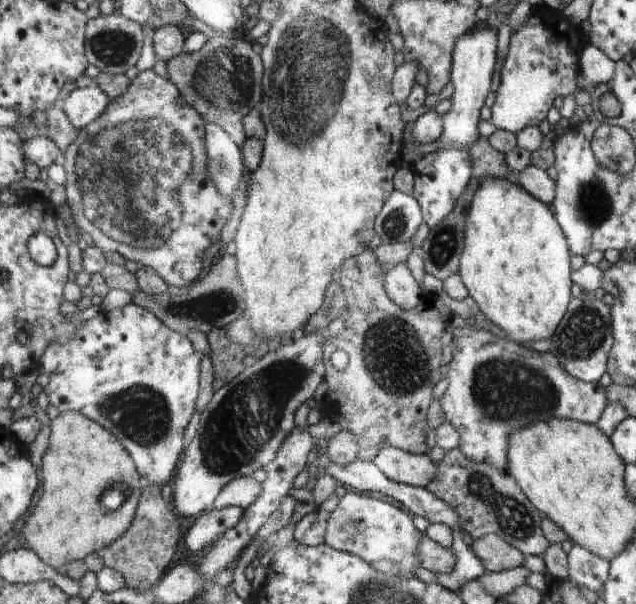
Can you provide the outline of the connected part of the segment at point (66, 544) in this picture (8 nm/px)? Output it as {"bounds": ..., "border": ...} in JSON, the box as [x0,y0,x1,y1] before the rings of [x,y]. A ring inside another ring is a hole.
{"bounds":[21,413,144,569],"border":[[[60,413],[51,423],[51,431],[49,448],[43,457],[42,475],[45,491],[34,513],[27,519],[21,537],[23,543],[36,550],[48,565],[60,569],[64,565],[84,561],[88,555],[102,551],[124,536],[138,515],[144,489],[140,483],[143,475],[138,471],[133,454],[110,429],[90,419],[86,413]]]}

